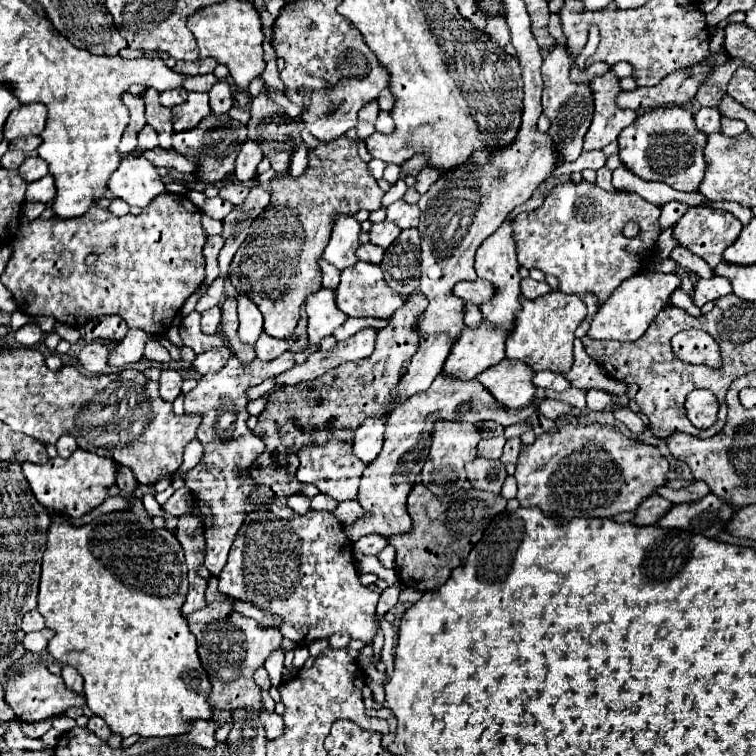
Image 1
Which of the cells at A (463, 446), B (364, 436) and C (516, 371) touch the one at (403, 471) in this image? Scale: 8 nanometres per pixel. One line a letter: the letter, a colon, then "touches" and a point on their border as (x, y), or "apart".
A: touches (452, 420)
B: touches (382, 442)
C: touches (498, 400)

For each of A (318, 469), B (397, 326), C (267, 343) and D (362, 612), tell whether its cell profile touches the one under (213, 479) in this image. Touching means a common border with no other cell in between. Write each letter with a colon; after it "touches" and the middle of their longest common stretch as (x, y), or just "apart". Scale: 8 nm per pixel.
A: apart
B: touches (249, 466)
C: touches (273, 359)
D: touches (235, 537)

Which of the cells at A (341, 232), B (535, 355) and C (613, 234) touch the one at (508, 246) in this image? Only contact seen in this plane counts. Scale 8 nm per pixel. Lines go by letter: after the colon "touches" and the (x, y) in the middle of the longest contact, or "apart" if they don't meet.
A: apart
B: touches (514, 313)
C: touches (515, 244)

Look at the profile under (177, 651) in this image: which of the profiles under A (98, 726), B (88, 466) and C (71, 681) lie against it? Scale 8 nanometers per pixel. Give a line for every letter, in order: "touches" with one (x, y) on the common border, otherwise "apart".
A: touches (105, 722)
B: touches (62, 513)
C: touches (77, 672)

